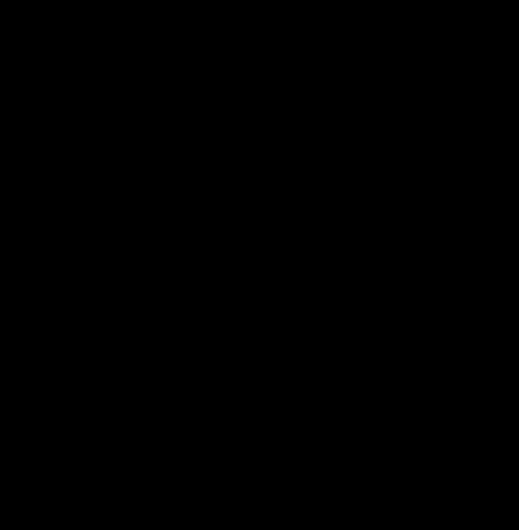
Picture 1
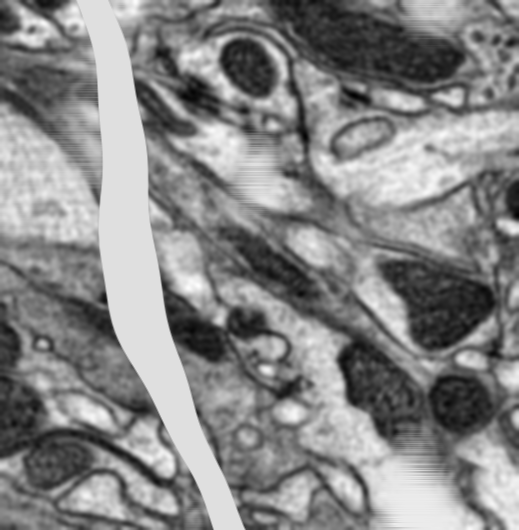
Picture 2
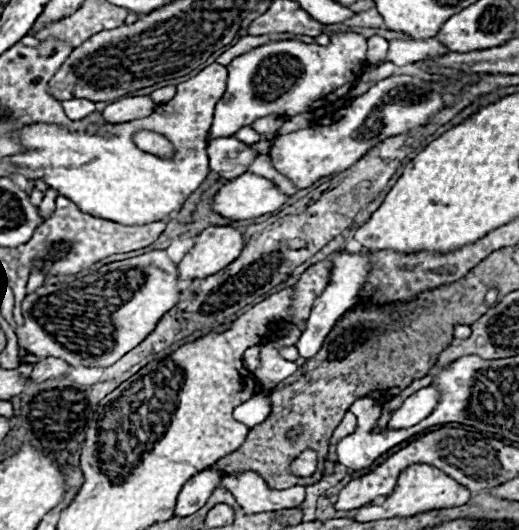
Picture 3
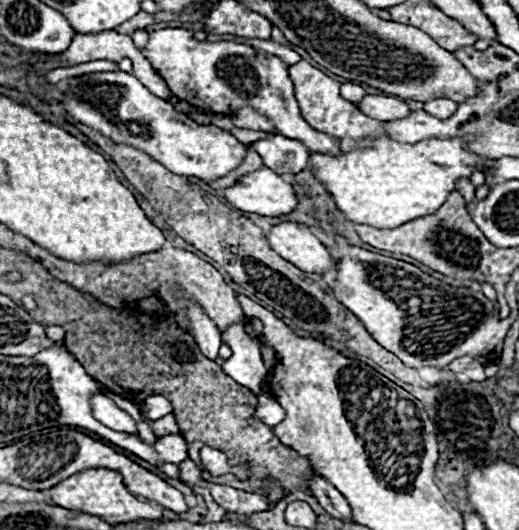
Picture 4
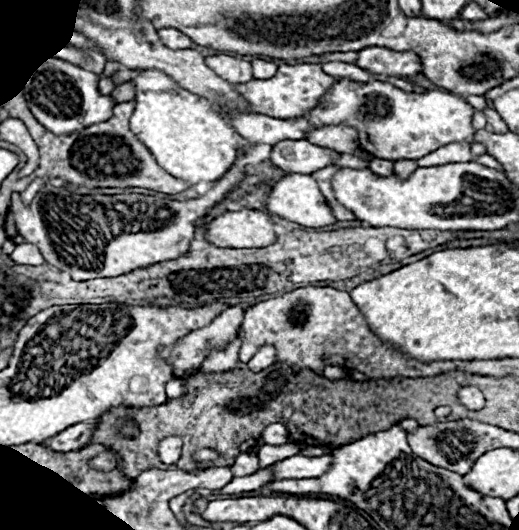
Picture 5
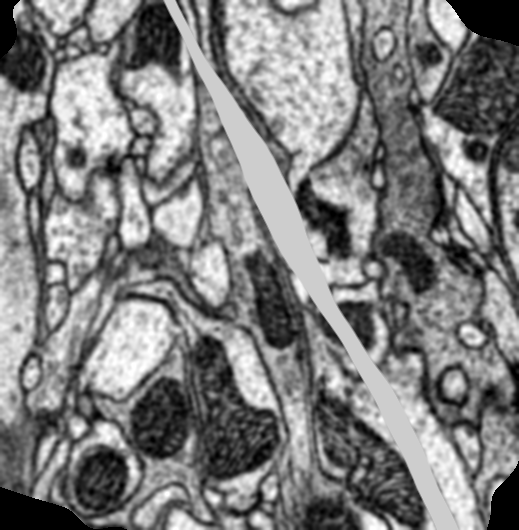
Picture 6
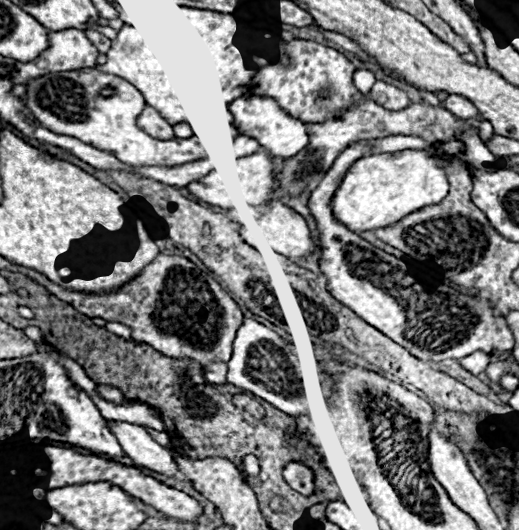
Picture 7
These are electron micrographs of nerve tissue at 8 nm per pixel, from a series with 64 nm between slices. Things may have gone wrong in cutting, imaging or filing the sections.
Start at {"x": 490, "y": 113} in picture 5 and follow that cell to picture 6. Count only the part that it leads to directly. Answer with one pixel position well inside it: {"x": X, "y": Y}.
{"x": 80, "y": 38}

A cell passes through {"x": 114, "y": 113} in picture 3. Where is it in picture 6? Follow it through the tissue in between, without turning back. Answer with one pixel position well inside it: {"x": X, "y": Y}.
{"x": 57, "y": 304}

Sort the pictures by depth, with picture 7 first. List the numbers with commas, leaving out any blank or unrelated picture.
7, 6, 5, 4, 3, 2

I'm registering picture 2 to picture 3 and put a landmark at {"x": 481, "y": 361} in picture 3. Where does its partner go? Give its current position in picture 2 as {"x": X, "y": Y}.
{"x": 27, "y": 373}

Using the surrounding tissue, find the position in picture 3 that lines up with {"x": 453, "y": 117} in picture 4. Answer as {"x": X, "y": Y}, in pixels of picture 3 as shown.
{"x": 65, "y": 117}

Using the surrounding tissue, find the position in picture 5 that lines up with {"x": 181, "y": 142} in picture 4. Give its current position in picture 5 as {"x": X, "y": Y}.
{"x": 387, "y": 195}

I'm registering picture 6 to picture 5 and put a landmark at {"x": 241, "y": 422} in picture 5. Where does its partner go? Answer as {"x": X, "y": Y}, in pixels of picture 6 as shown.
{"x": 435, "y": 267}

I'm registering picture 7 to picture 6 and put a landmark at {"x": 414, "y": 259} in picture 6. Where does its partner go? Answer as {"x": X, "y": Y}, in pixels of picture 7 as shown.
{"x": 188, "y": 394}

